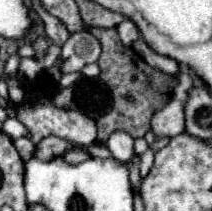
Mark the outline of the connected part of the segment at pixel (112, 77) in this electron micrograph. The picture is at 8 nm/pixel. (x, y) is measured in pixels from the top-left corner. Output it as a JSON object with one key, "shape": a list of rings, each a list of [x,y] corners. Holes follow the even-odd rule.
{"shape":[[[91,28],[89,30],[103,46],[103,54],[99,58],[99,68],[101,74],[99,78],[107,84],[107,88],[111,90],[113,96],[113,108],[109,114],[103,114],[99,118],[99,134],[95,144],[105,146],[107,138],[115,132],[115,130],[123,130],[133,138],[143,138],[149,130],[151,130],[151,114],[155,110],[161,110],[169,100],[171,94],[177,86],[175,76],[163,74],[161,70],[155,70],[153,66],[149,66],[147,62],[143,62],[143,58],[139,58],[131,48],[127,48],[121,40],[115,28]],[[127,96],[131,96],[131,100],[127,100]]]}

